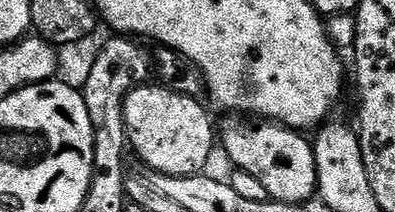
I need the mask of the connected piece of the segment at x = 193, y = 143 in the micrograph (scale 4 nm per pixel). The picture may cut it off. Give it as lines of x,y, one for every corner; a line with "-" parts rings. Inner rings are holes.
143,84
135,86
126,97
124,104
124,120
126,121
126,136
129,145
138,153
138,158
146,166
151,166
154,174
168,176
188,176
203,173
208,154
216,145
216,126
210,123
210,114
197,98
189,98
177,94
161,84

